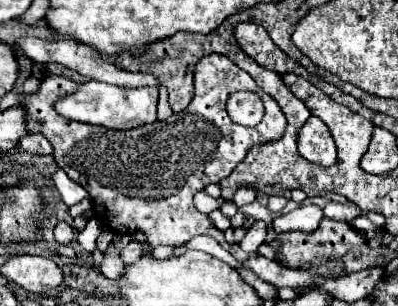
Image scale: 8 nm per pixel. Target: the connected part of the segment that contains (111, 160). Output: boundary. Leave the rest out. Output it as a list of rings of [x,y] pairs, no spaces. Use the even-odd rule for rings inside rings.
[[[215,53],[207,55],[195,68],[195,97],[191,105],[173,115],[173,135],[181,137],[171,137],[171,117],[157,123],[157,129],[113,131],[59,115],[55,111],[55,101],[75,93],[77,87],[79,83],[63,75],[47,75],[39,91],[25,95],[21,105],[27,107],[27,125],[31,127],[31,133],[43,133],[51,141],[57,165],[93,197],[95,219],[119,235],[143,231],[149,237],[151,247],[185,245],[197,235],[211,235],[223,249],[231,251],[223,231],[219,231],[207,215],[195,209],[193,195],[203,191],[209,183],[225,179],[245,159],[249,147],[283,137],[287,121],[275,99],[259,89],[251,75],[239,69],[231,59]],[[235,89],[255,91],[263,99],[265,117],[257,127],[249,129],[231,123],[225,101]]]

